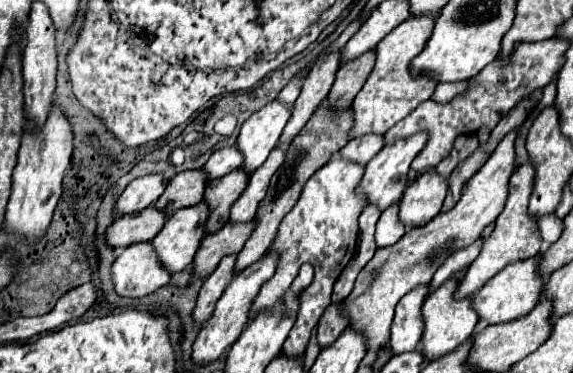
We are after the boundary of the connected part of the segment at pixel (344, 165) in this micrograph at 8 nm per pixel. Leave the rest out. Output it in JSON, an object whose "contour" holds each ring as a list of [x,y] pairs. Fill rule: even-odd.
{"contour":[[[334,155],[322,169],[318,169],[308,183],[304,185],[302,197],[294,205],[294,209],[284,217],[278,229],[278,237],[272,243],[272,251],[280,253],[278,271],[274,273],[274,279],[262,287],[258,293],[258,299],[254,299],[254,307],[250,311],[250,319],[254,319],[262,309],[274,307],[282,303],[282,295],[290,289],[294,277],[298,275],[298,269],[302,263],[312,263],[314,267],[314,281],[312,285],[302,291],[300,295],[300,311],[298,319],[284,343],[286,355],[302,355],[312,329],[316,327],[318,319],[322,317],[322,311],[330,305],[330,295],[334,281],[342,273],[342,269],[350,263],[350,259],[356,253],[358,247],[358,217],[362,209],[366,207],[366,195],[356,193],[360,181],[364,175],[364,165],[346,161],[340,155]]]}

